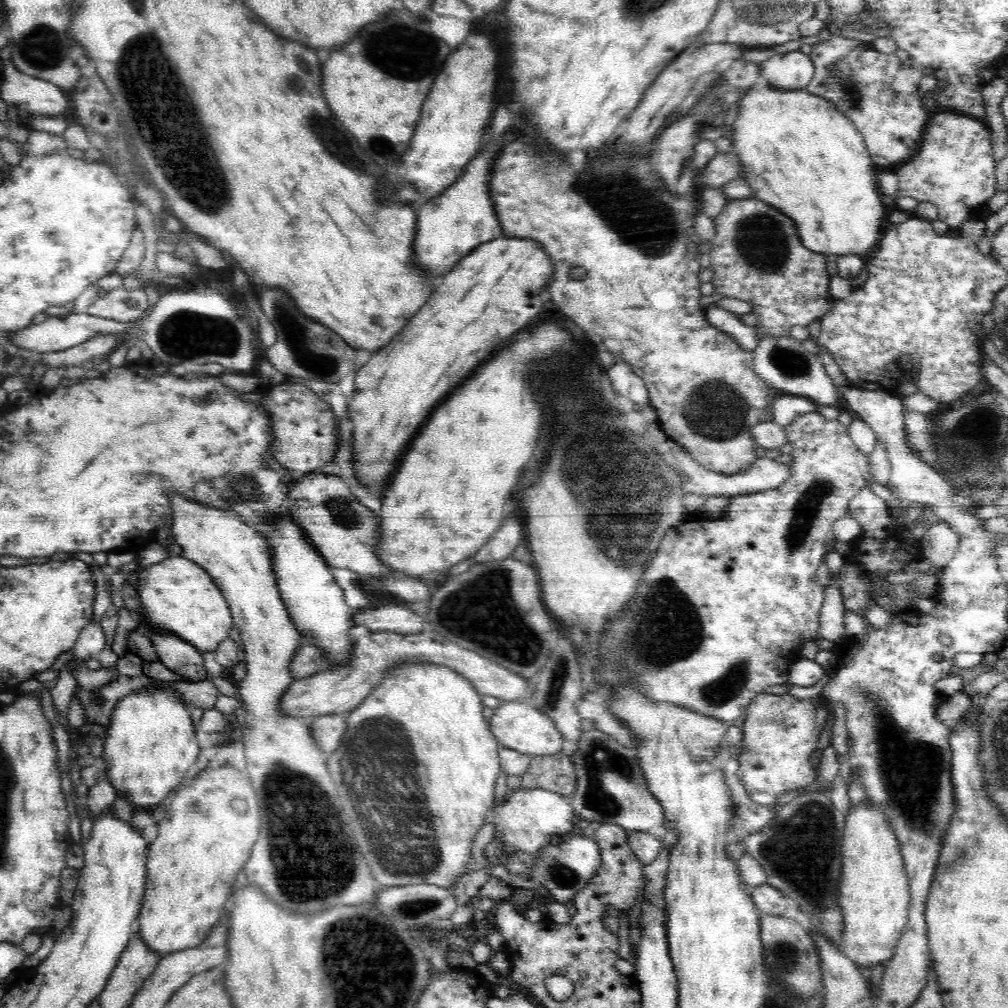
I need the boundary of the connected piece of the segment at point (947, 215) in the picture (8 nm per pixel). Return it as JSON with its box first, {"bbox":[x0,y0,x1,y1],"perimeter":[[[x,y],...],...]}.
{"bbox":[895,112,996,229],"perimeter":[[[942,112],[942,114],[936,113],[932,116],[934,116],[934,118],[932,118],[932,120],[929,119],[930,126],[927,125],[927,127],[924,128],[924,136],[922,136],[922,140],[920,140],[920,148],[916,148],[916,154],[914,154],[914,156],[909,160],[902,163],[902,166],[895,173],[899,180],[899,187],[896,196],[911,196],[912,198],[915,198],[916,201],[920,201],[920,203],[928,202],[936,205],[938,208],[937,218],[939,222],[945,224],[948,229],[960,229],[962,222],[969,217],[981,219],[979,215],[981,206],[984,204],[988,205],[992,196],[996,194],[996,189],[994,187],[996,184],[996,161],[994,161],[994,156],[992,155],[992,142],[990,141],[991,131],[987,126],[987,123],[980,119],[969,117],[968,115],[962,115],[954,112]]]}

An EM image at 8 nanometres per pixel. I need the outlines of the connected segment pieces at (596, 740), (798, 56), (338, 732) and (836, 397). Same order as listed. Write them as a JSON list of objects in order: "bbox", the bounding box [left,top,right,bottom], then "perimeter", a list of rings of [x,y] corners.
[{"bbox":[570,726,667,833],"perimeter":[[[594,726],[590,731],[581,732],[578,748],[570,757],[577,776],[576,790],[570,800],[579,818],[617,824],[628,831],[649,833],[655,826],[667,828],[662,805],[648,790],[636,749],[624,747]]]},{"bbox":[761,50,814,90],"perimeter":[[[800,50],[776,54],[762,61],[761,75],[771,88],[777,90],[803,90],[812,80],[814,63]]]},{"bbox":[310,713,347,754],"perimeter":[[[334,713],[318,715],[310,720],[312,737],[322,747],[322,753],[332,754],[339,746],[347,728],[347,719],[344,714]]]},{"bbox":[752,336,842,409],"perimeter":[[[792,336],[766,337],[759,341],[753,350],[752,368],[768,386],[781,390],[786,395],[804,396],[819,406],[824,405],[833,409],[836,409],[842,399],[816,351],[807,343]]]}]

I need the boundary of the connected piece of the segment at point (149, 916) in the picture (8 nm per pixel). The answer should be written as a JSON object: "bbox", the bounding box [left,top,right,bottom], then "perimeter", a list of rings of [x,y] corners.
{"bbox":[136,764,261,957],"perimeter":[[[230,764],[222,765],[221,767],[208,767],[200,771],[189,785],[182,787],[178,792],[174,793],[167,805],[165,806],[164,818],[158,824],[158,836],[154,840],[148,842],[147,846],[147,863],[146,863],[146,890],[143,896],[143,902],[140,914],[137,918],[136,929],[137,934],[144,940],[148,949],[158,951],[158,955],[164,957],[174,951],[183,951],[190,947],[198,947],[208,936],[211,928],[220,921],[222,910],[229,903],[229,896],[232,888],[241,879],[242,868],[245,862],[249,859],[252,845],[257,841],[261,814],[257,794],[253,789],[253,784],[248,775],[242,771],[232,767]]]}

